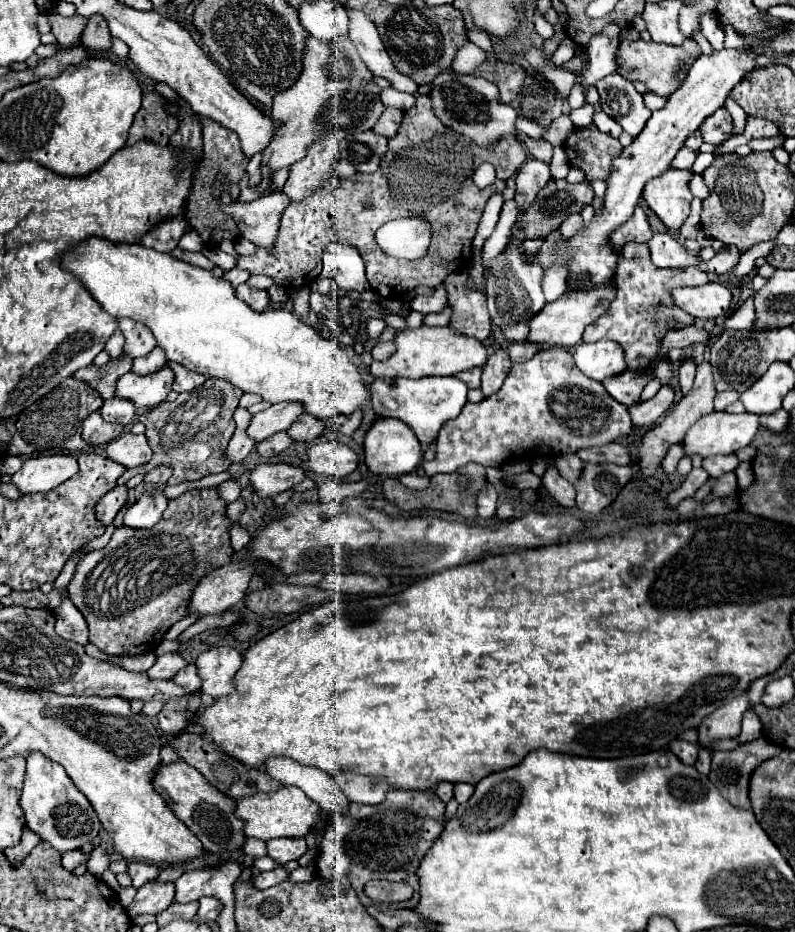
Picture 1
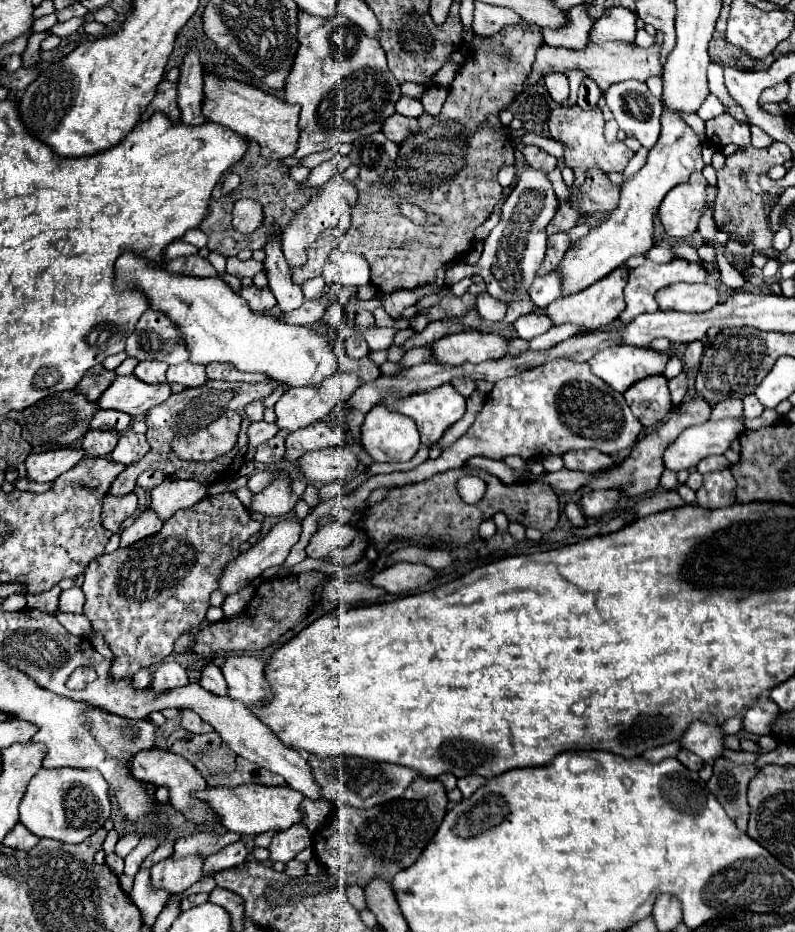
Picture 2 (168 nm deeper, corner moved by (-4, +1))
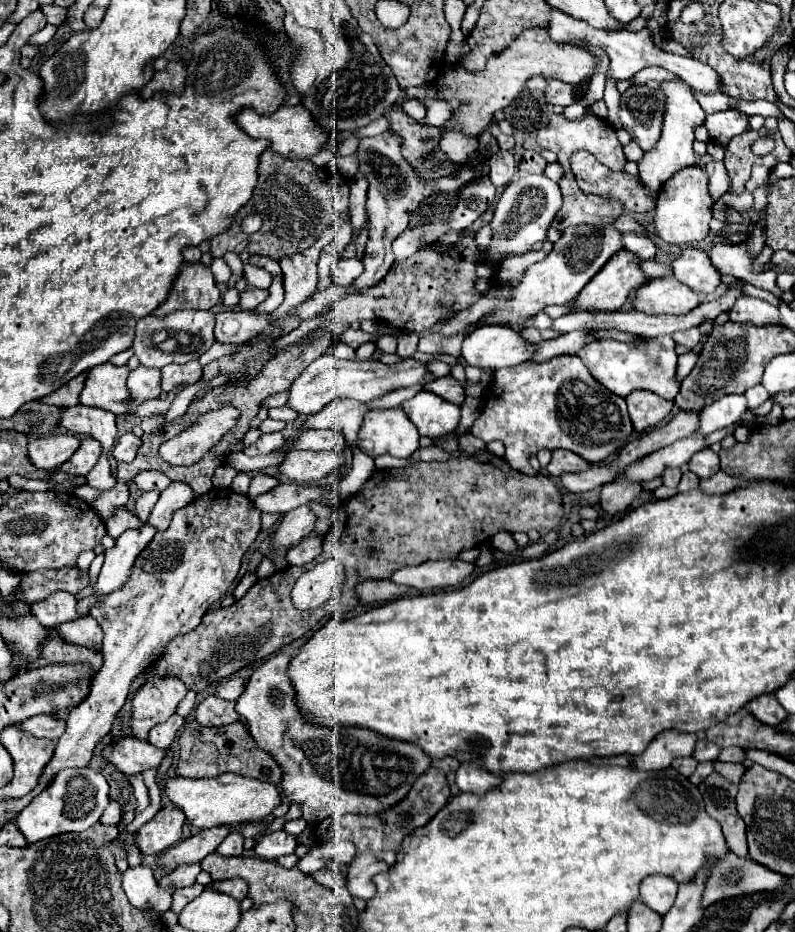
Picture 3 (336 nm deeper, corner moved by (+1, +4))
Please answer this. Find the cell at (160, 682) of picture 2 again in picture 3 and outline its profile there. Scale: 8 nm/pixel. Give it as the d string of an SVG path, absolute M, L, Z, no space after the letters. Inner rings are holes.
M151 678L131 700L129 726L133 736L147 742L149 730L175 714L177 704L185 698L187 688L177 678Z

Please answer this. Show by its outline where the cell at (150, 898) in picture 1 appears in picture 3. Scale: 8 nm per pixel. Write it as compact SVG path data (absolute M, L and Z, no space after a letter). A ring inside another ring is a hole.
M215 826L213 830L203 830L183 842L179 842L177 846L161 852L157 856L157 866L163 872L171 872L185 862L187 864L199 862L207 854L215 852L215 848L221 844L221 840L225 840L225 836L229 836L229 826Z

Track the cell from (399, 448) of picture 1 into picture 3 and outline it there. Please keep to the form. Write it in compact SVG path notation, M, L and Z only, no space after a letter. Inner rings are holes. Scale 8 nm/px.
M389 408L389 410L369 410L363 418L357 448L369 456L381 456L391 454L395 458L409 458L419 448L419 434L413 422L403 414L401 408Z

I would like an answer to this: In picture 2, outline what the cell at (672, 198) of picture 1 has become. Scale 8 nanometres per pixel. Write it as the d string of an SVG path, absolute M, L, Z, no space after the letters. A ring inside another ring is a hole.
M692 173L686 183L670 189L660 203L660 221L670 237L682 239L696 231L696 223L706 205L706 179L702 173Z

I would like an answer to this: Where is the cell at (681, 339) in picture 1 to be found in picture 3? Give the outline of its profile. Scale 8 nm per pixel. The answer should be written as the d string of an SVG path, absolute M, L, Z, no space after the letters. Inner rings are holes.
M635 390L633 394L629 394L627 406L635 432L645 432L647 428L663 422L673 410L673 402L647 390Z

